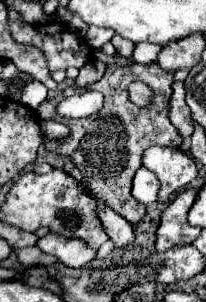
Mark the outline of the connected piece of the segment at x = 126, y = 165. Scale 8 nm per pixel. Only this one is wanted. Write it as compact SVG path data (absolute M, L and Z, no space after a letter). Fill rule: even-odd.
M157 62L129 64L129 66L111 64L111 66L107 66L105 76L93 84L93 90L99 90L105 96L101 112L87 116L87 118L79 118L79 120L65 120L65 118L57 116L57 112L55 112L55 106L65 98L65 94L59 94L57 98L47 98L37 108L39 120L57 120L57 122L67 124L71 130L67 138L45 140L45 148L59 156L71 158L75 168L83 174L83 184L89 184L89 188L93 188L93 192L97 192L97 196L101 196L101 200L105 200L105 204L109 204L117 214L121 214L131 224L139 224L145 216L145 206L137 204L137 200L133 200L133 196L129 192L131 182L133 182L133 172L137 172L137 168L141 168L143 152L153 144L179 148L183 142L183 138L179 136L179 132L175 130L175 126L169 120L173 74L175 72L165 72ZM133 80L143 80L145 84L149 84L153 88L155 98L153 98L153 106L149 110L141 110L129 102L127 86Z

